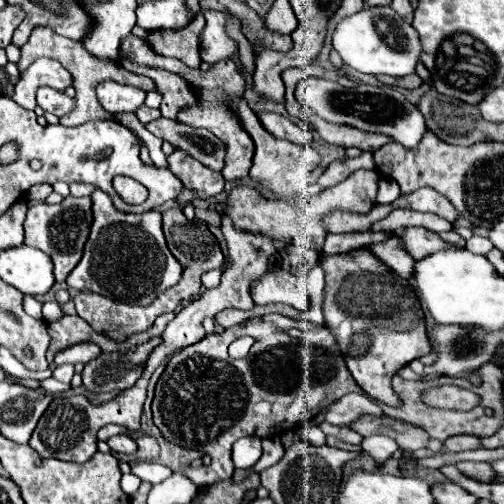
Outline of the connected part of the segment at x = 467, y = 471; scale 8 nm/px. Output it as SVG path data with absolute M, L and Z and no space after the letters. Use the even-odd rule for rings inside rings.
M460 461L456 463L458 471L462 471L466 477L470 479L476 479L476 481L482 481L482 483L490 483L496 479L494 471L490 469L488 463L474 463L474 461Z

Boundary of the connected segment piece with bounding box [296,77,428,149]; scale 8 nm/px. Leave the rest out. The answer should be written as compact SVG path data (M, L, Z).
M306 77L296 87L298 101L316 115L324 117L326 121L346 123L370 133L382 133L394 139L396 143L404 145L406 149L416 149L426 133L426 121L420 115L420 109L412 105L398 89L394 87L374 87L374 85L358 85L354 89L346 89L334 81Z

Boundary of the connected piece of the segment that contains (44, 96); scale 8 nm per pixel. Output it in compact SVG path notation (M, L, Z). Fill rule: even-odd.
M40 87L36 93L36 101L44 111L54 113L58 117L72 111L74 107L74 99L70 99L64 91L56 91L52 87Z

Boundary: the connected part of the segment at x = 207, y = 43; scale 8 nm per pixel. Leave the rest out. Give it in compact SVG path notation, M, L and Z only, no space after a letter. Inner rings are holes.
M202 11L206 17L206 29L204 29L204 51L202 61L216 63L228 57L238 55L238 43L226 33L226 23L234 17L232 13L220 13L220 11Z

